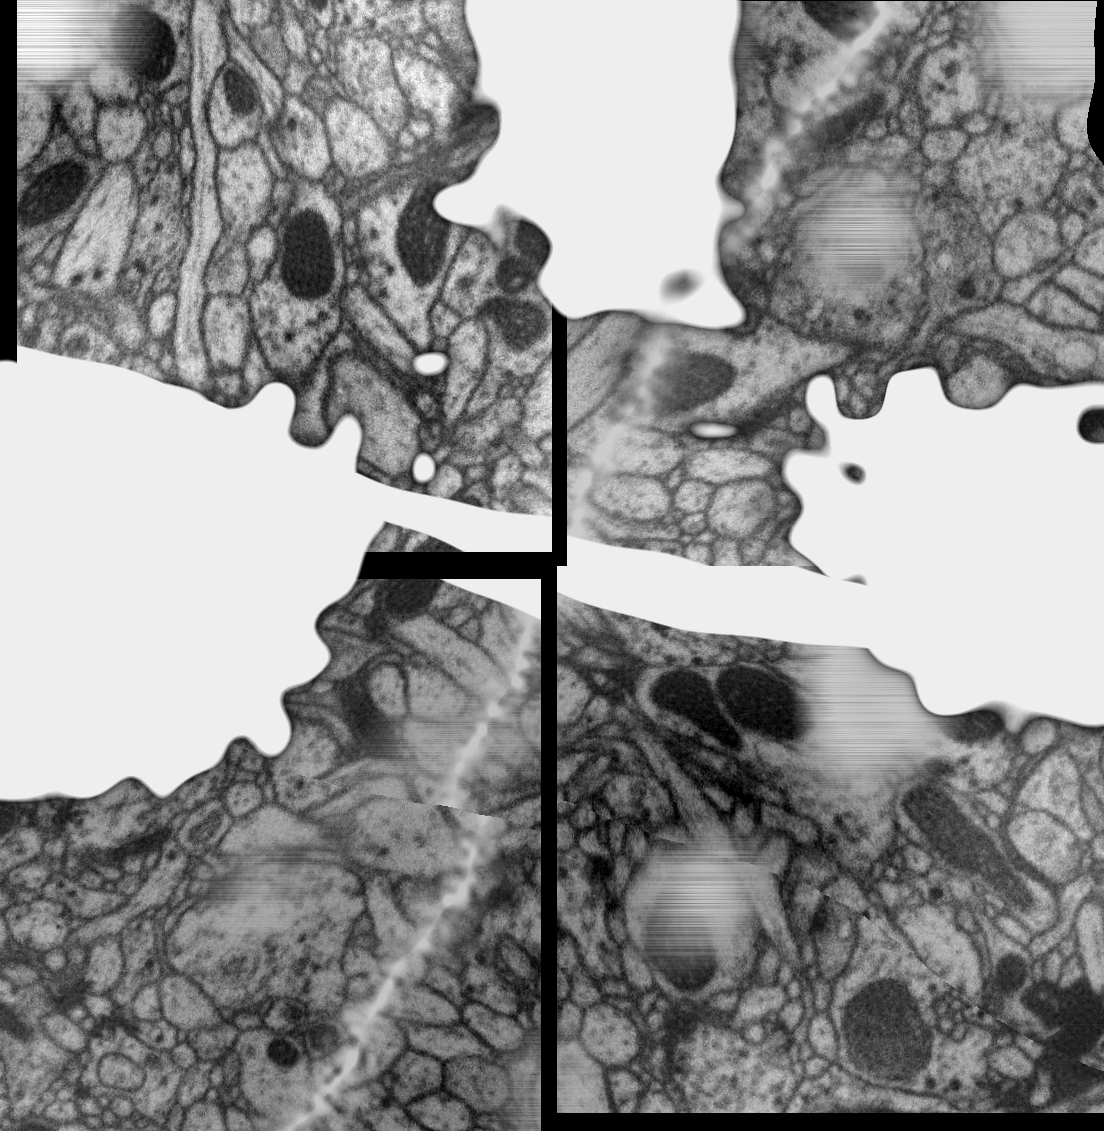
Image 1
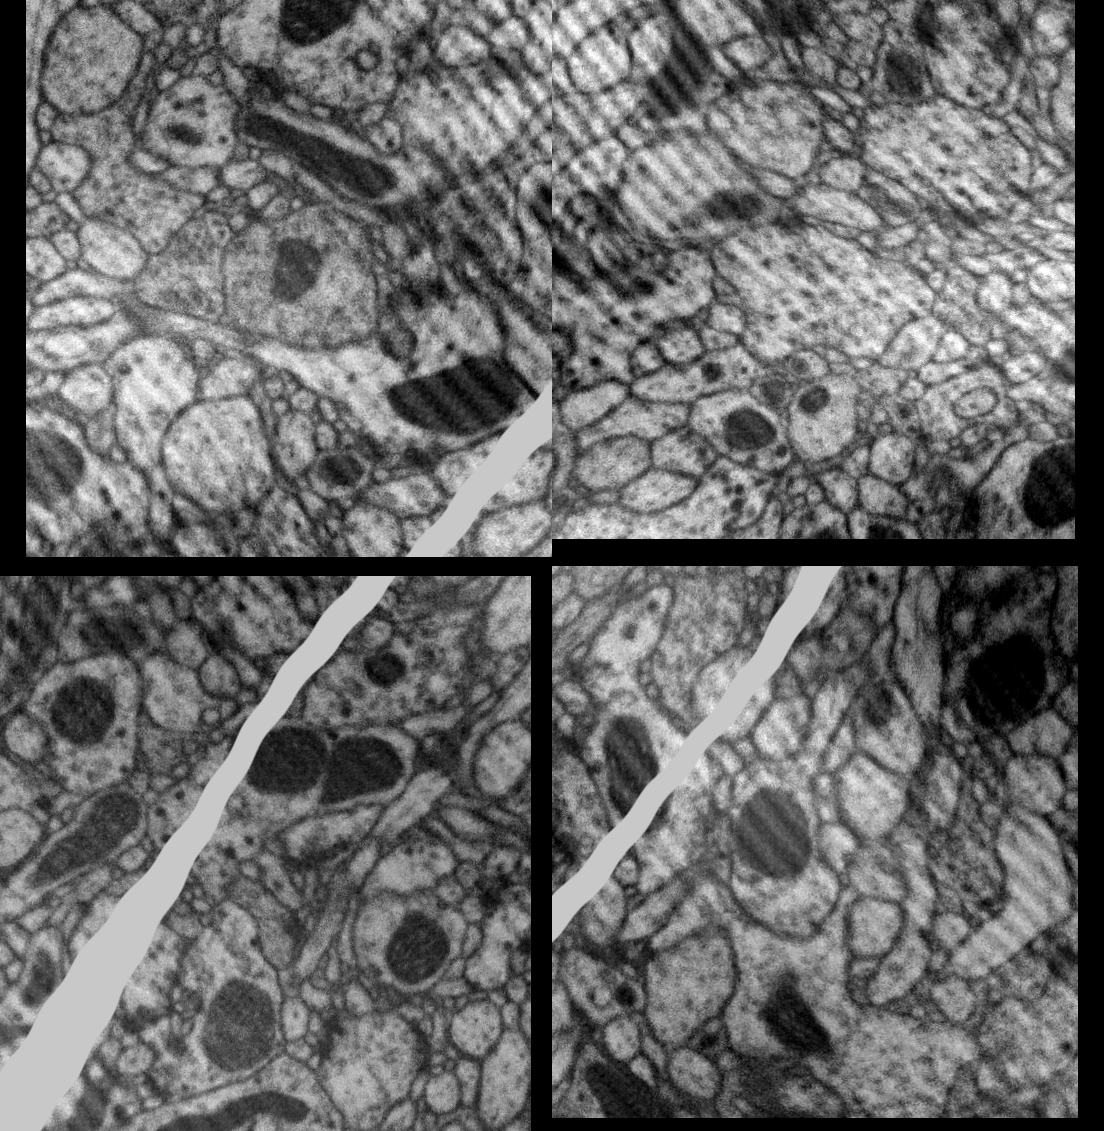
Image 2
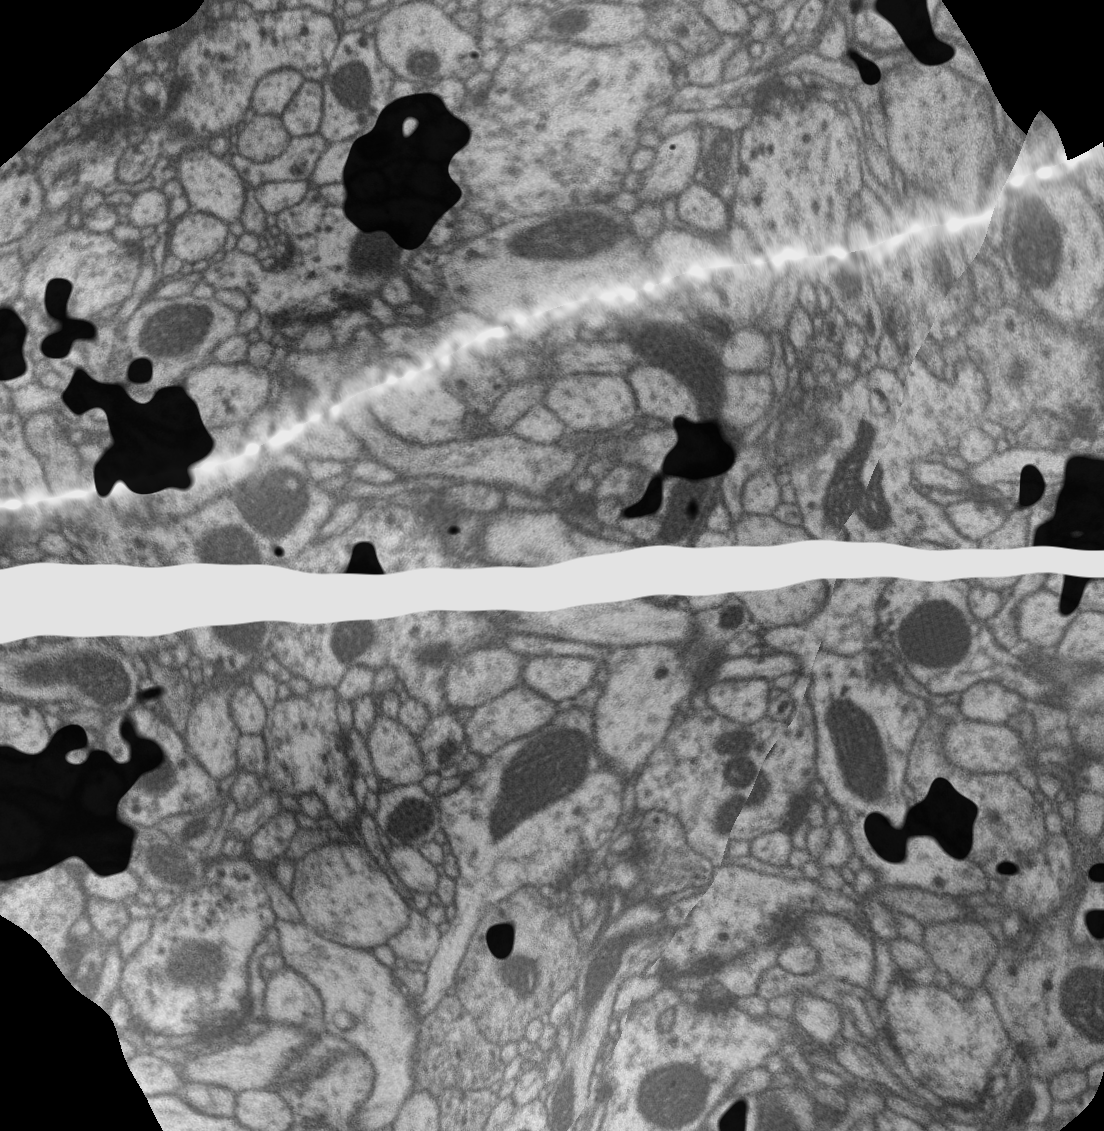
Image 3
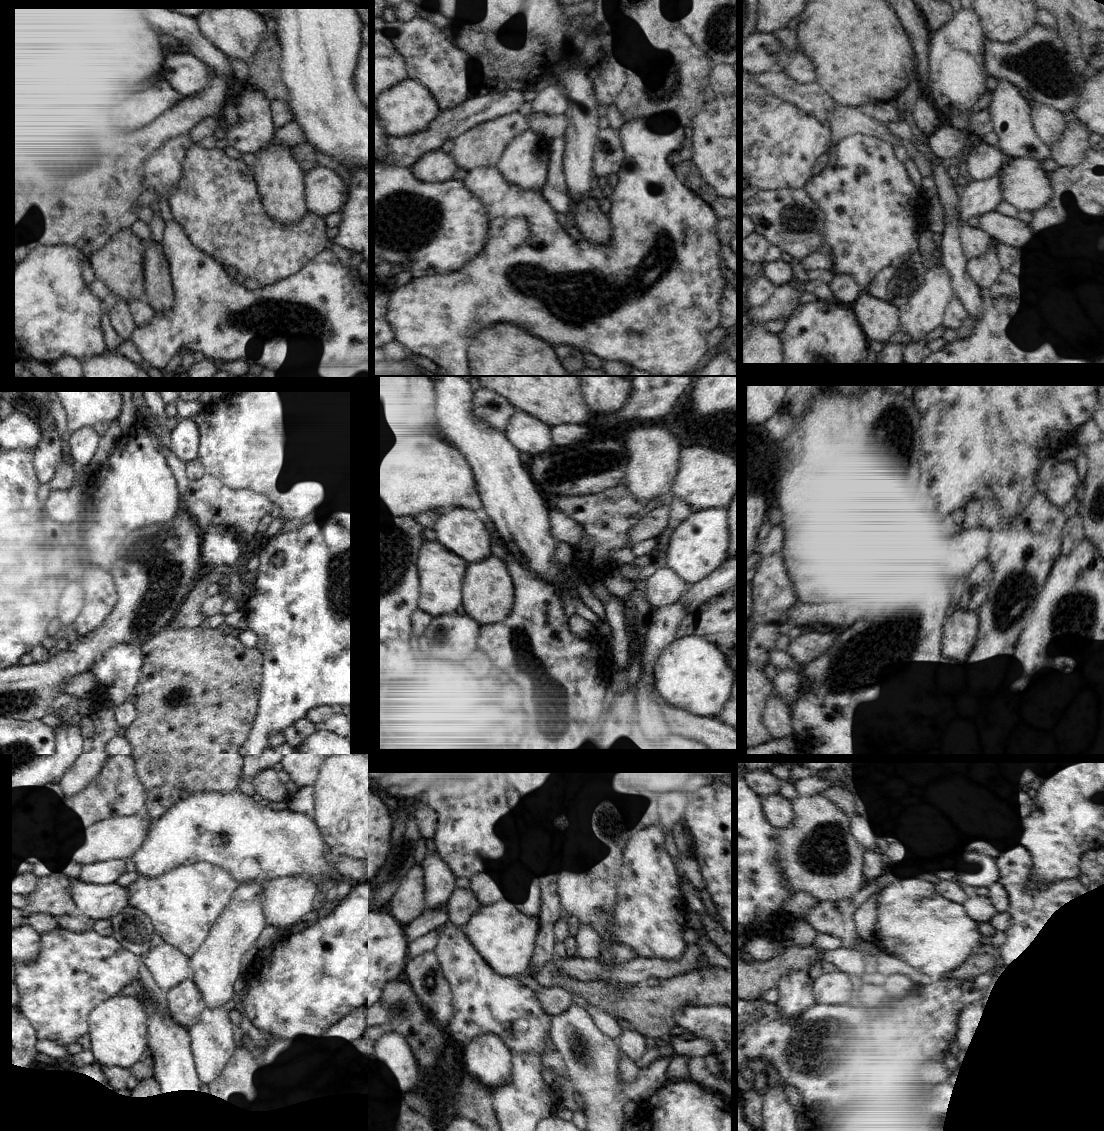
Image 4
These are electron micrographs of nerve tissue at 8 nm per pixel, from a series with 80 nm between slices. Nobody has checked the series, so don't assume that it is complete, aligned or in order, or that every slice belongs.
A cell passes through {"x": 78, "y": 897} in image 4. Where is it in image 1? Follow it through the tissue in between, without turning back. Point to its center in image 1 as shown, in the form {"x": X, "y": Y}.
{"x": 1103, "y": 250}

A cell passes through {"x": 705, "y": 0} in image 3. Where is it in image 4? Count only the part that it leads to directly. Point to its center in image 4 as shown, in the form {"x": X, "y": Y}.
{"x": 998, "y": 228}

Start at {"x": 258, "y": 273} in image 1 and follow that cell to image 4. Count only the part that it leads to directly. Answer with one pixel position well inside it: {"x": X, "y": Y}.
{"x": 434, "y": 168}

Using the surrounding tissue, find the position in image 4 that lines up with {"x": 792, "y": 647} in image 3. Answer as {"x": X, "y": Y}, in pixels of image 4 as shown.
{"x": 434, "y": 348}

